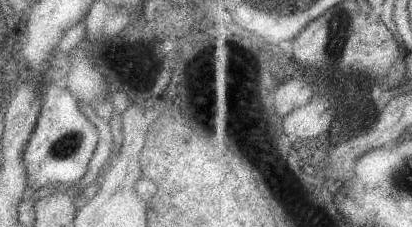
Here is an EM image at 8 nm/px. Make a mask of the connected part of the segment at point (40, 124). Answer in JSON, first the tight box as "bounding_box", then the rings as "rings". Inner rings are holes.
{"bounding_box":[23,84,99,193],"rings":[[[55,84],[46,85],[43,90],[45,99],[23,156],[28,187],[38,190],[44,186],[51,188],[53,183],[57,183],[57,186],[68,186],[70,192],[76,193],[77,183],[87,174],[99,142],[99,132],[67,90],[61,90]]]}

